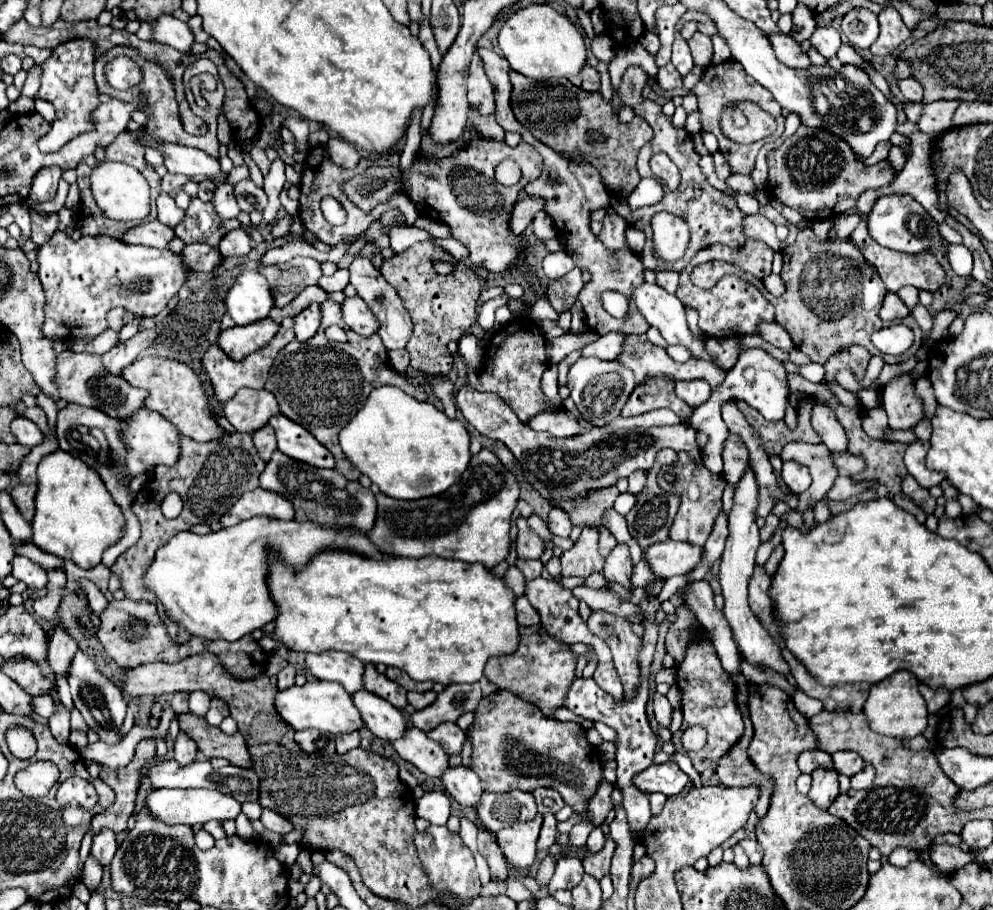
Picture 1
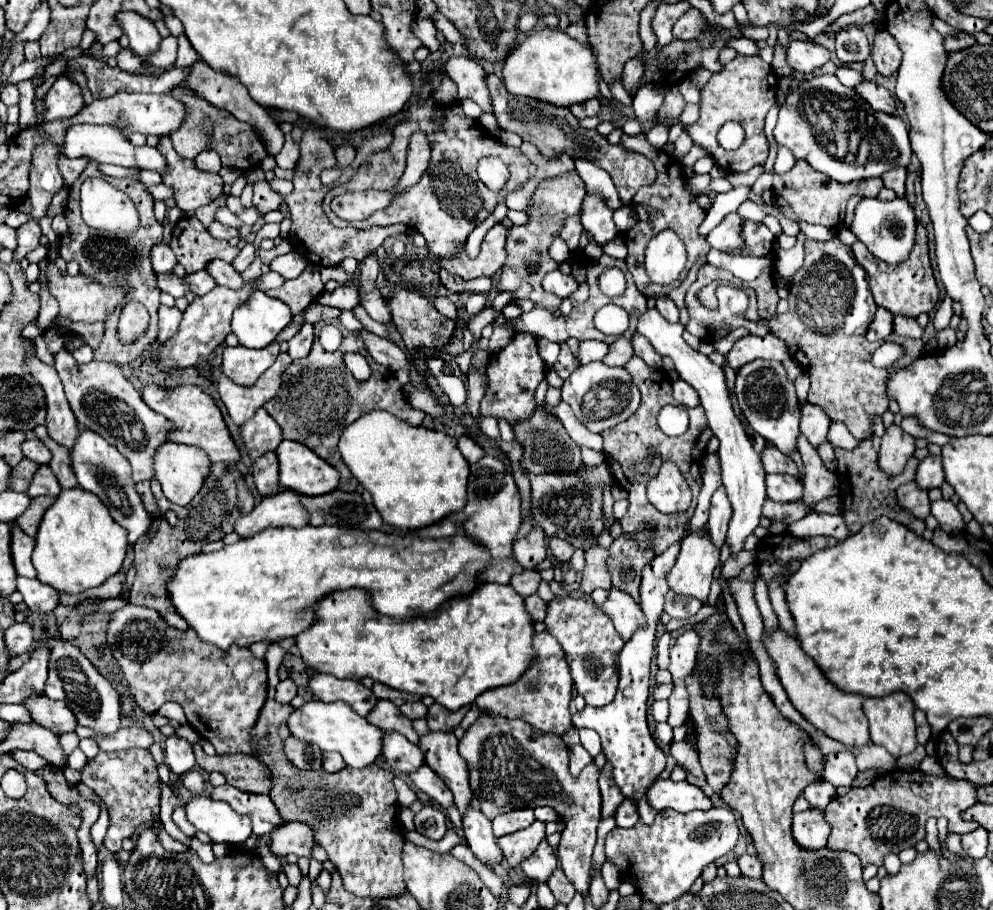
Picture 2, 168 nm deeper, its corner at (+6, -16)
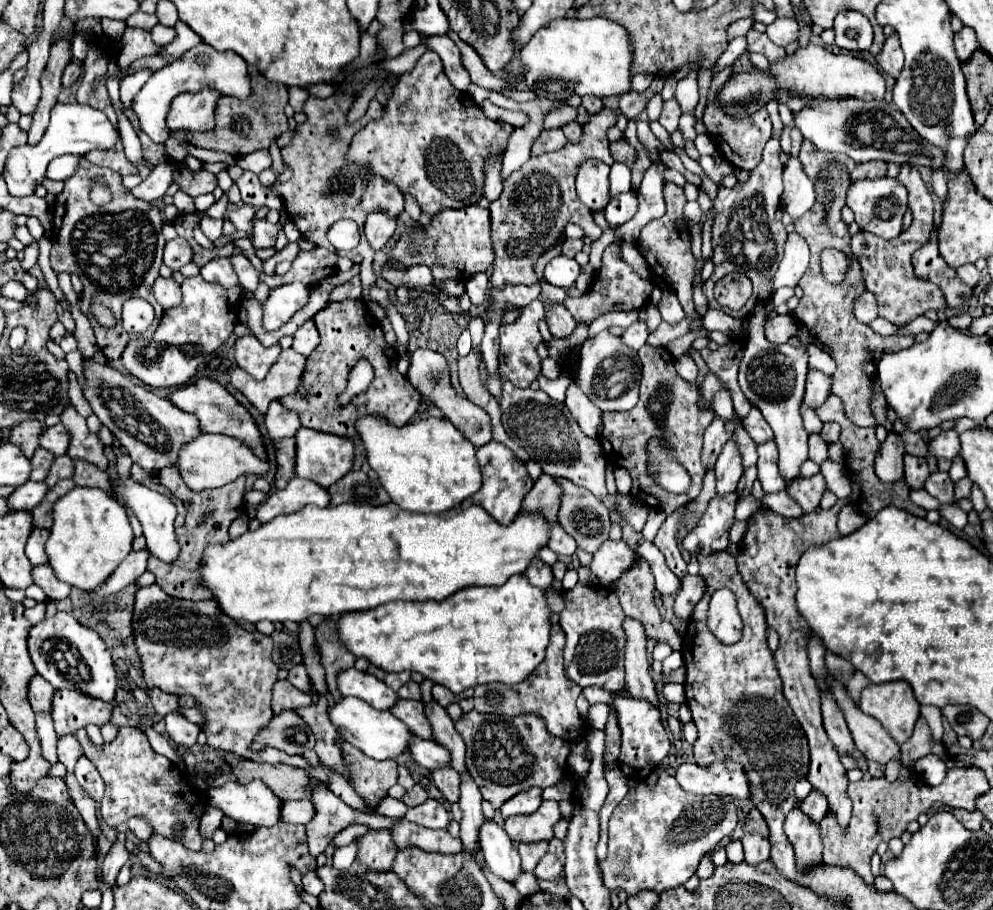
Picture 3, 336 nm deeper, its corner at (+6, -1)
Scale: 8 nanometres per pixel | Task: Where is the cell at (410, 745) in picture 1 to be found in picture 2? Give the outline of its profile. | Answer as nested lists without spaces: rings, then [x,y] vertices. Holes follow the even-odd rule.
[[[423,764],[417,772],[409,772],[409,778],[419,790],[429,794],[443,808],[449,808],[453,804],[453,794],[449,792],[449,788],[445,788],[445,782],[427,764]]]

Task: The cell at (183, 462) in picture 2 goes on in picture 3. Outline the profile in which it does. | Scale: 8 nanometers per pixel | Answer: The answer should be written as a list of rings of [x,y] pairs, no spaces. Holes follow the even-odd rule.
[[[209,433],[183,445],[183,449],[179,453],[177,467],[179,467],[185,483],[195,491],[223,487],[225,483],[235,481],[241,475],[265,475],[269,471],[267,461],[261,461],[259,457],[255,457],[253,449],[243,445],[243,441],[237,441],[233,437],[225,437],[225,435],[209,435]]]

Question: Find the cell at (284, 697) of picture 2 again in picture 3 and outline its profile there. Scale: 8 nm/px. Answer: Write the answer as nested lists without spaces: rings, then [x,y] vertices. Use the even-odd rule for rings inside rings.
[[[295,665],[295,667],[289,671],[287,681],[289,681],[291,685],[295,685],[297,689],[301,689],[301,691],[311,691],[309,675],[307,675],[307,671],[305,671],[305,667],[303,667],[303,665]]]

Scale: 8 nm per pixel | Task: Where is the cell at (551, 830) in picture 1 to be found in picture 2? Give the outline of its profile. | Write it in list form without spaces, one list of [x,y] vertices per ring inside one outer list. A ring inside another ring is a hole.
[[[543,840],[539,844],[539,848],[521,864],[523,872],[527,874],[527,878],[537,880],[537,882],[545,882],[553,870],[557,868],[557,856],[553,852],[553,848],[549,846],[547,840]]]

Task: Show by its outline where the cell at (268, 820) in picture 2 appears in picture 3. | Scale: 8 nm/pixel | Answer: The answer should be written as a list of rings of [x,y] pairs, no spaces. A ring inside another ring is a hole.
[[[309,799],[303,801],[285,801],[281,807],[281,819],[285,823],[303,823],[307,825],[313,819],[313,803]]]

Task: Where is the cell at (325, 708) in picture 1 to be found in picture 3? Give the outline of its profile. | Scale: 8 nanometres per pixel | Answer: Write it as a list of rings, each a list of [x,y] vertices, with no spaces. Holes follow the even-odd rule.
[[[343,697],[339,703],[335,703],[333,709],[329,711],[329,719],[337,727],[337,731],[345,737],[347,743],[355,745],[365,755],[377,761],[399,757],[409,749],[413,739],[409,727],[403,721],[399,721],[391,711],[377,711],[371,705],[365,705],[365,701],[357,697]]]

